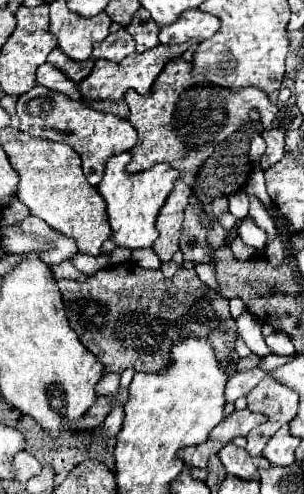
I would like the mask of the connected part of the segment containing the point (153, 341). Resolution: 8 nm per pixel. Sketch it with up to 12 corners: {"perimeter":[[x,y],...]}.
{"perimeter":[[195,269],[57,281],[103,373],[161,373],[189,335],[223,369],[229,301]]}

